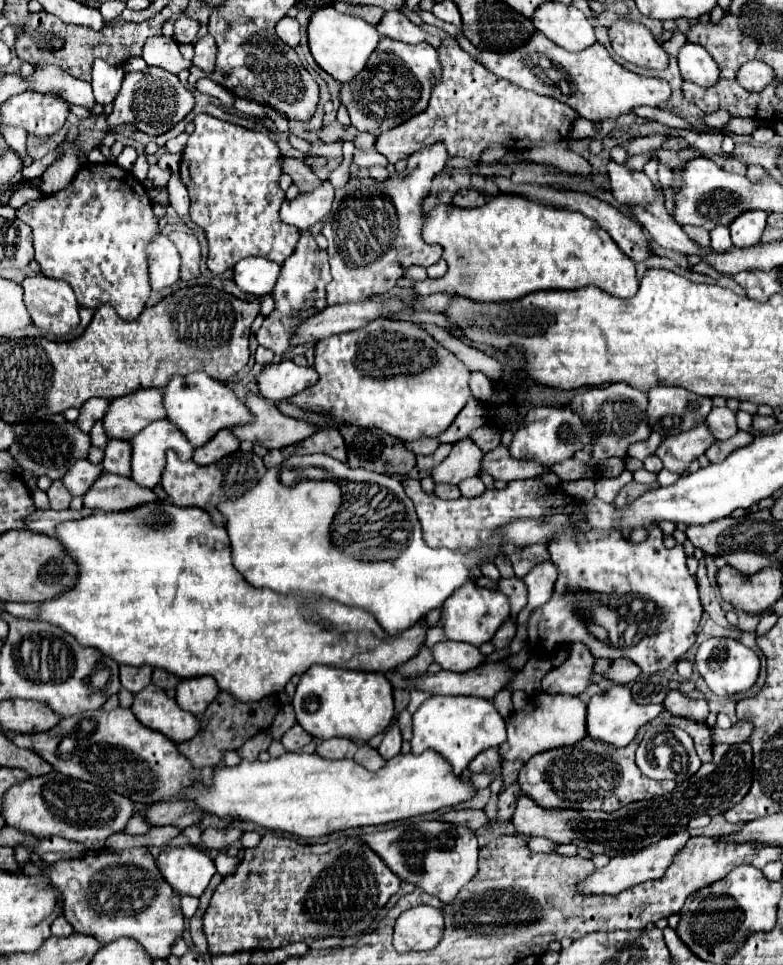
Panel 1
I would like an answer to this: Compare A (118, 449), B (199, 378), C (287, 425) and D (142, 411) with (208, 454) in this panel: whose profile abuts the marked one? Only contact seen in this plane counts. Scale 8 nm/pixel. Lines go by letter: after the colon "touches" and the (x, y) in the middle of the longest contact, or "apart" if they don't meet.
A: apart
B: touches (213, 437)
C: touches (235, 435)
D: apart

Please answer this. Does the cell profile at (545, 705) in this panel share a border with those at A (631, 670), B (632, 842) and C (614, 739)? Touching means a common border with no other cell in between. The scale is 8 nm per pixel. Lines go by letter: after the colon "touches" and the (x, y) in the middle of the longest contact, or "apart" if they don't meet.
A: apart
B: apart
C: touches (586, 717)

